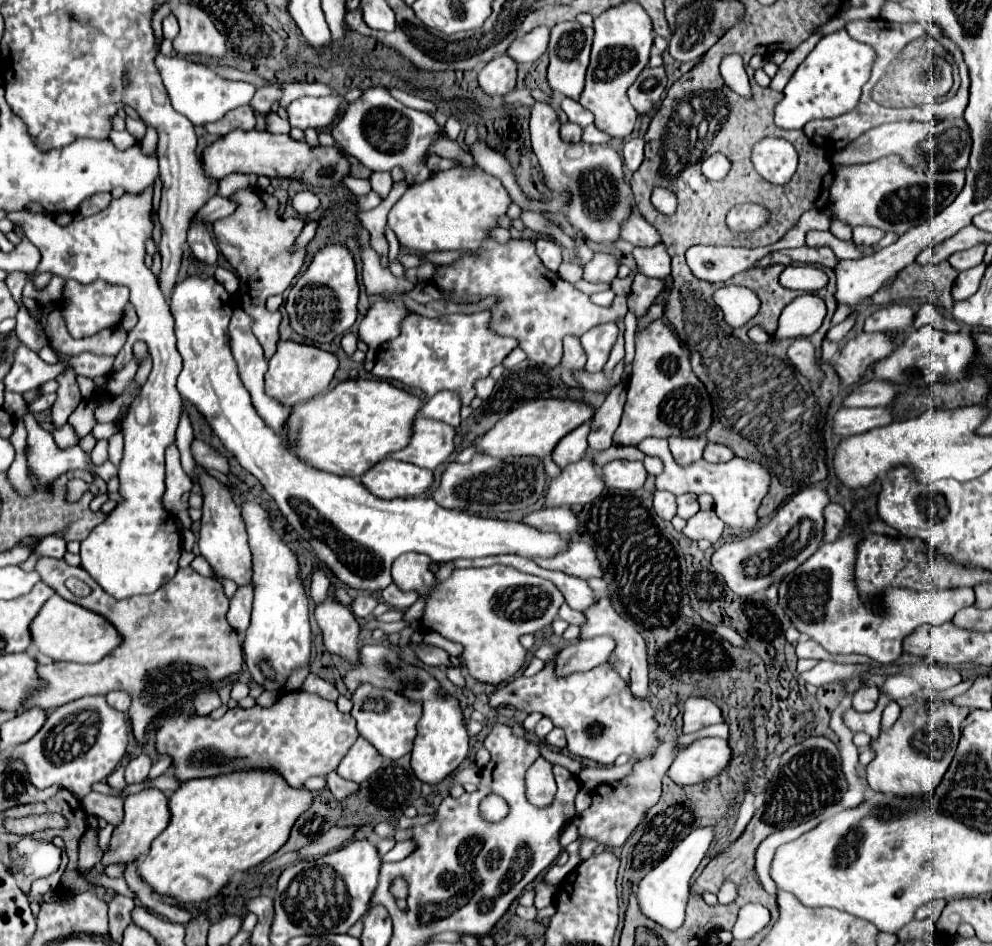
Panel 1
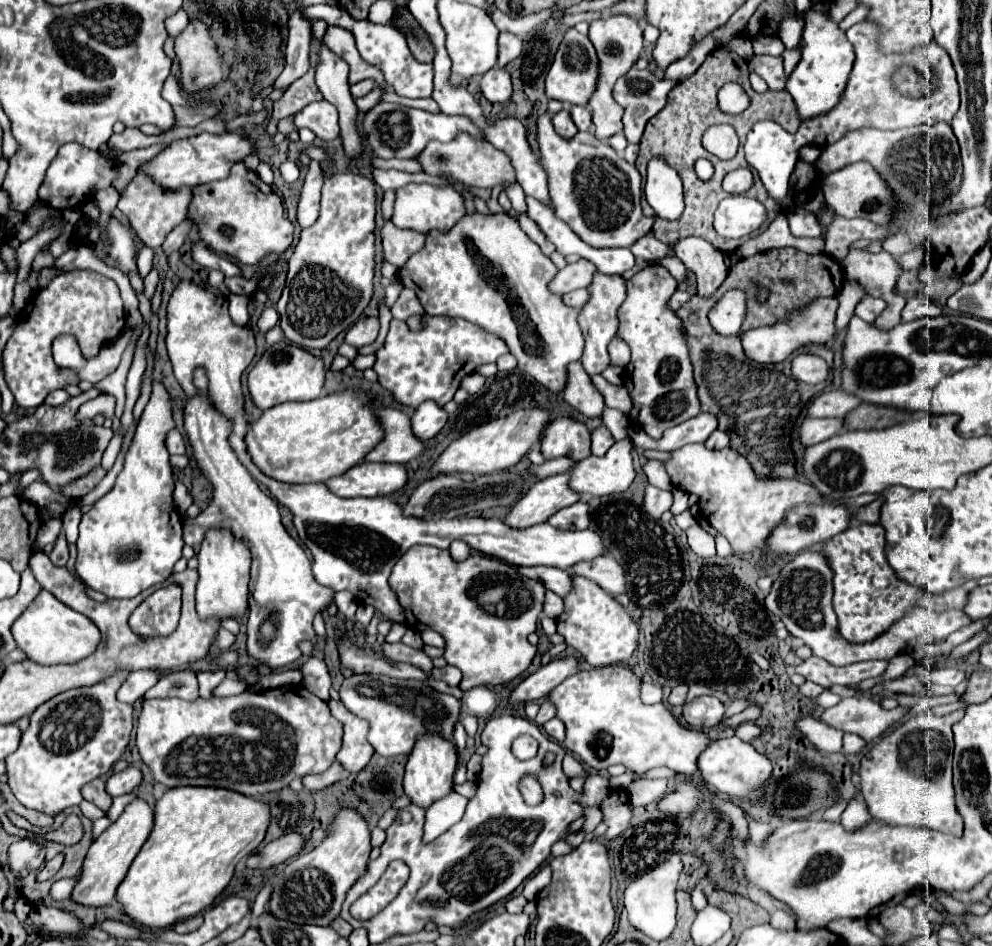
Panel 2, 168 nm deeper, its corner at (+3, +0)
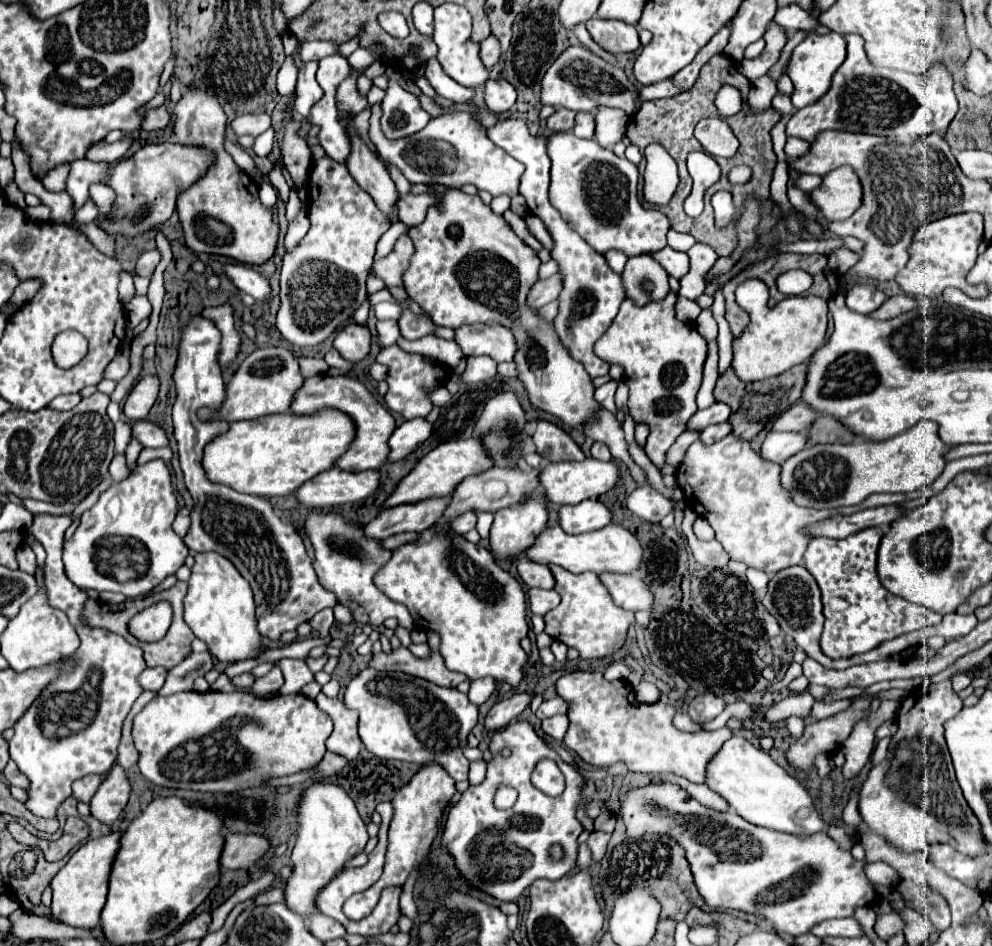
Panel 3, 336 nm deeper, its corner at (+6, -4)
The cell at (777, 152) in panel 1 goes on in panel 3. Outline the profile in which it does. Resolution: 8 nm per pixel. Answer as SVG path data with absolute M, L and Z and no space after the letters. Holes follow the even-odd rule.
M849 34L845 40L847 58L845 64L841 64L841 70L837 70L829 94L825 94L821 102L815 102L805 110L797 110L785 126L787 136L801 138L811 144L825 130L865 132L879 136L887 136L893 130L895 134L925 136L931 132L943 134L949 128L957 114L957 98L953 92L953 76L941 62L935 62L921 76L901 70L885 70L869 64L861 36Z

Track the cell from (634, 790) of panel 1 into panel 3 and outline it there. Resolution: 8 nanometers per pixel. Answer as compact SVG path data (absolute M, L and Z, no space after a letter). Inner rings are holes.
M591 832L587 844L589 844L589 848L591 848L595 860L601 860L601 858L605 856L605 850L607 850L607 842L609 842L609 838L611 838L611 834L607 834L607 832Z

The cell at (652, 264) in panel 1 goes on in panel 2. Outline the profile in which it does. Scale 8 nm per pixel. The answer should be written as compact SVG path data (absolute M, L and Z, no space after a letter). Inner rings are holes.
M670 256L670 258L664 258L658 262L660 266L664 266L678 282L684 282L688 278L688 268L684 266L684 262L680 262L680 258L676 256Z

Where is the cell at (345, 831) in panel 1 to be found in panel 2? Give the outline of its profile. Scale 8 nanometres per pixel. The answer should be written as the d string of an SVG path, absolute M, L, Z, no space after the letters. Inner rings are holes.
M288 832L288 834L272 840L270 844L266 844L256 854L250 854L246 858L246 868L272 868L272 866L278 866L278 864L286 862L288 858L296 856L304 846L306 846L304 836L300 836L296 832Z

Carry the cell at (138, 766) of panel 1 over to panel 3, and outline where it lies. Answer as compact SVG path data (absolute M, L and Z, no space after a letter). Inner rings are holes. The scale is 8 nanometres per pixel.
M118 764L111 768L107 778L101 782L97 794L91 800L91 814L101 822L111 826L119 814L123 812L127 800L129 800L131 784L125 774L125 770Z

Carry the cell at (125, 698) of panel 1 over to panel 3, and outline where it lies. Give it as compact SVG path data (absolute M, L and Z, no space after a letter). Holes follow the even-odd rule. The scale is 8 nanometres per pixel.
M145 668L145 670L139 674L137 682L139 682L139 686L141 686L143 690L153 690L153 692L157 692L157 690L163 686L165 676L167 676L167 670L165 670L165 668Z

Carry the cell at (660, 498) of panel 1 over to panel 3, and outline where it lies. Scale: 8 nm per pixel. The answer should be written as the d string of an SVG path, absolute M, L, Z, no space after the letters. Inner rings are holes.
M639 486L633 490L627 498L627 508L647 522L659 522L673 510L671 502L651 486Z

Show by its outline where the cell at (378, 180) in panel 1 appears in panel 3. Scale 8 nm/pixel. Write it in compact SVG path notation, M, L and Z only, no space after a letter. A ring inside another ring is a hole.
M401 234L395 242L393 252L373 266L377 276L381 276L387 286L401 286L401 270L405 270L409 254L413 254L413 242L407 234Z

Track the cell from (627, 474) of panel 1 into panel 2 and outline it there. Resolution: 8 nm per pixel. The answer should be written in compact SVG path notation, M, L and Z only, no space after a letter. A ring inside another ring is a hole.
M626 436L624 440L618 440L606 456L588 456L576 462L568 486L582 496L604 496L624 492L632 484L634 476L632 440Z

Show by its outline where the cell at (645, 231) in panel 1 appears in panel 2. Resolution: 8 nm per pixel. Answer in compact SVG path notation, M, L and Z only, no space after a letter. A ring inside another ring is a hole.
M652 234L640 238L640 242L636 242L632 246L632 254L636 256L636 260L662 260L666 256L670 256L672 248L660 240L656 240Z

